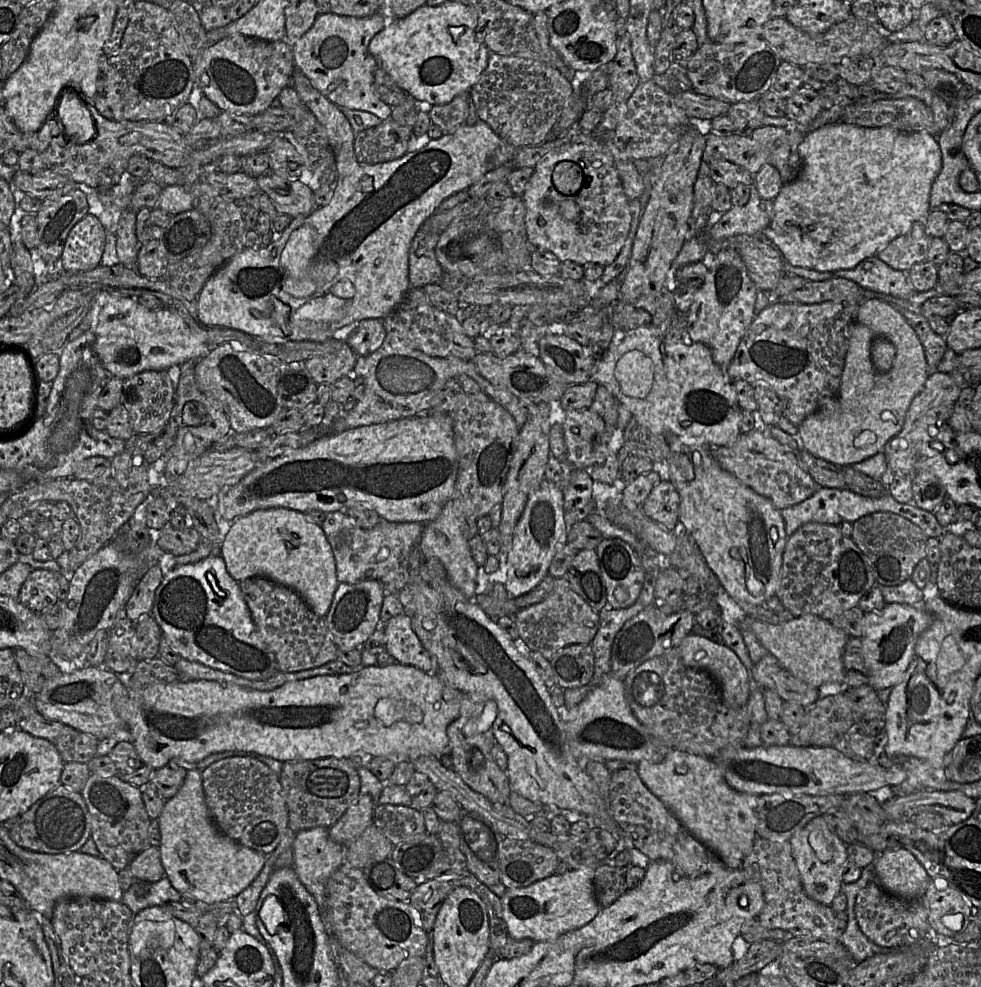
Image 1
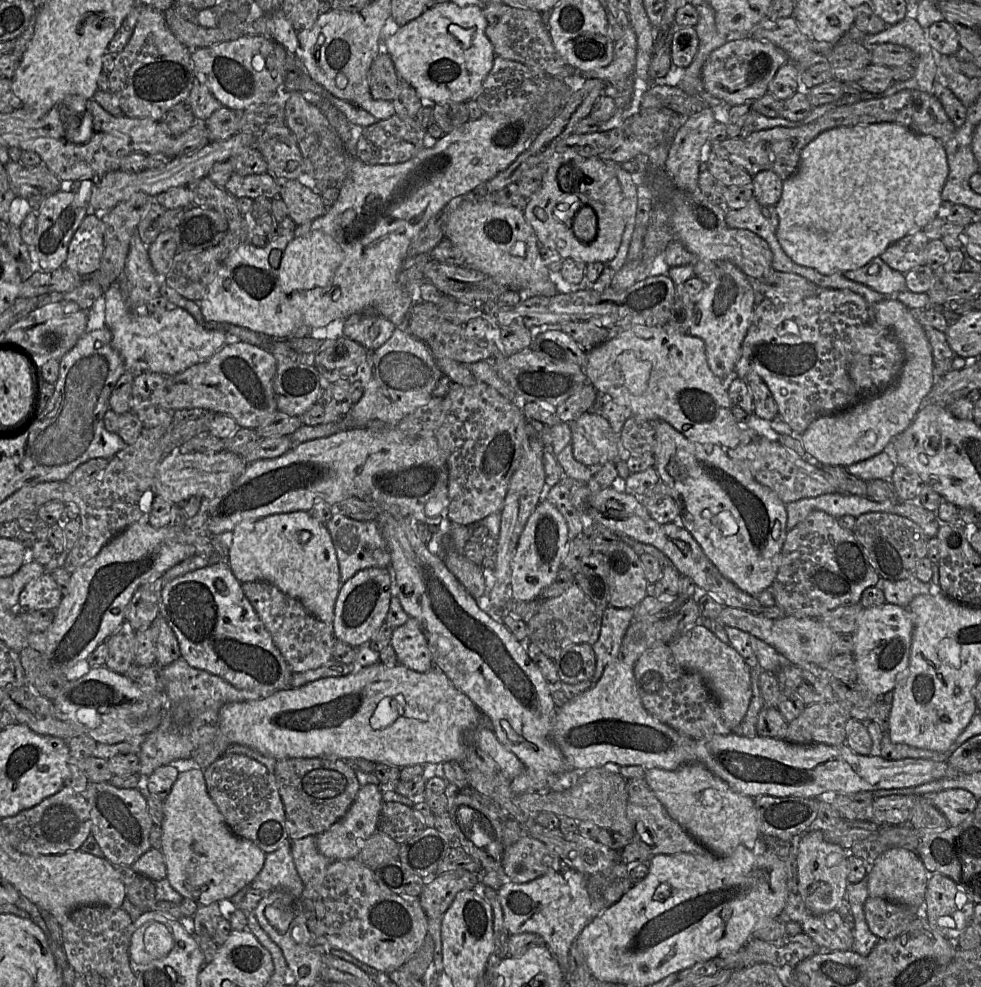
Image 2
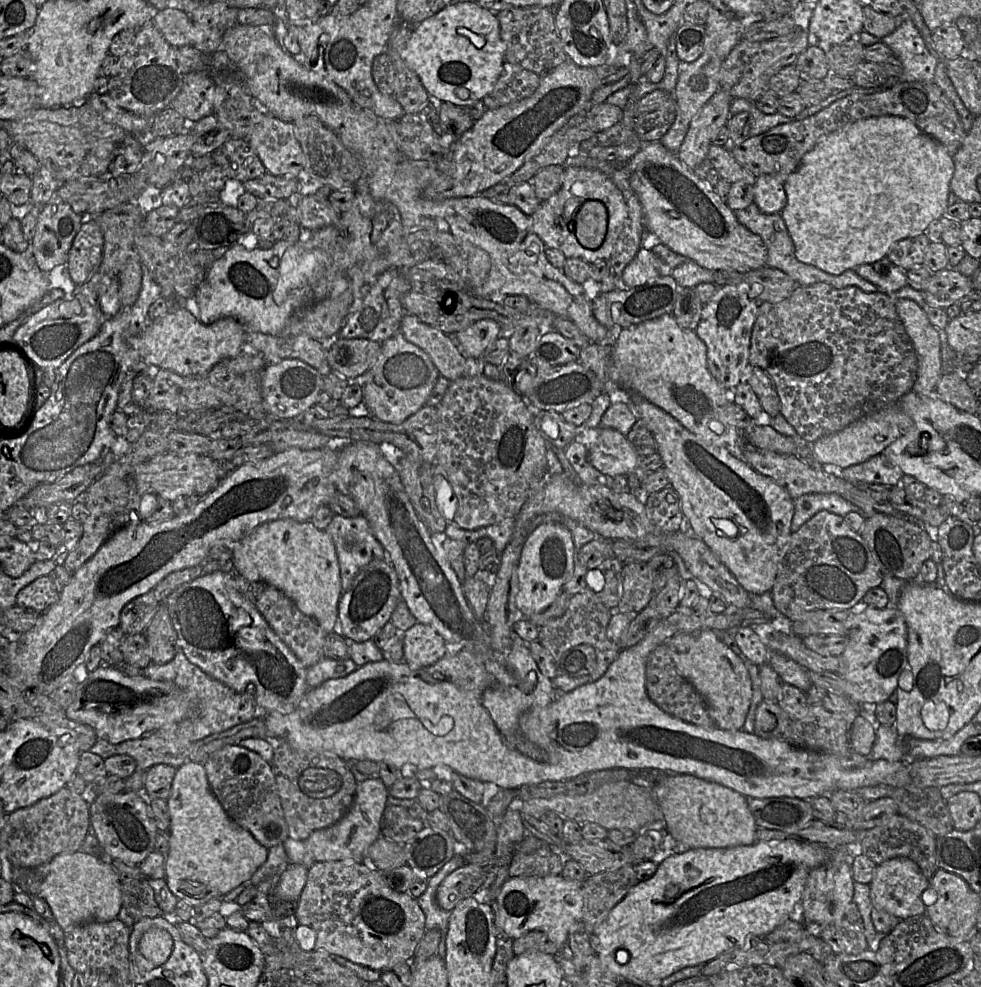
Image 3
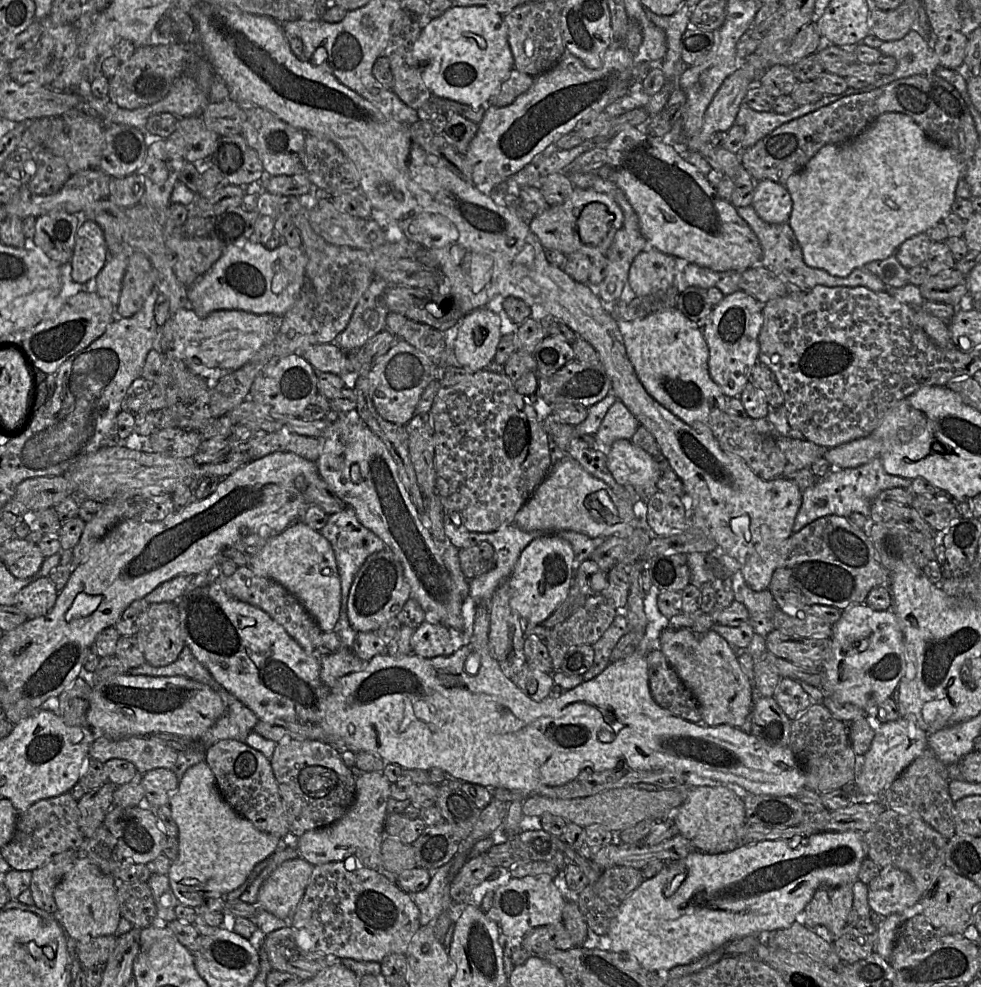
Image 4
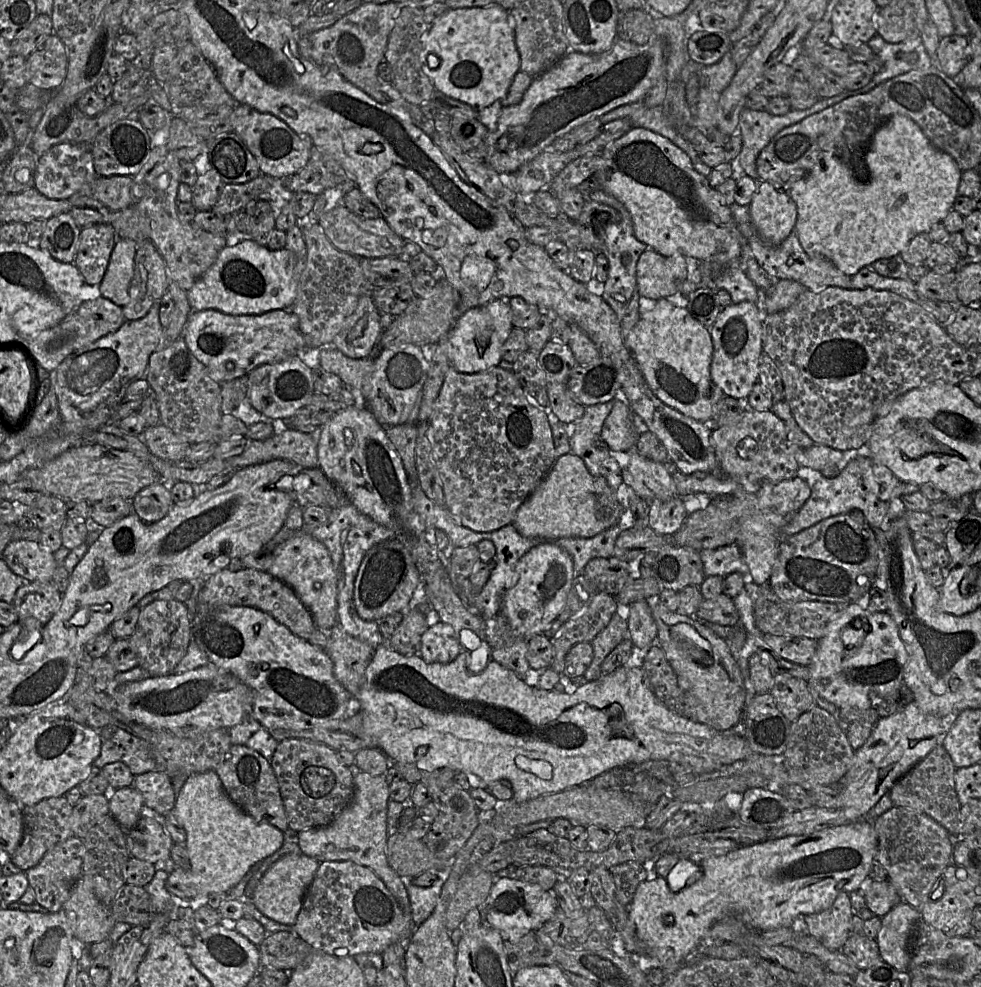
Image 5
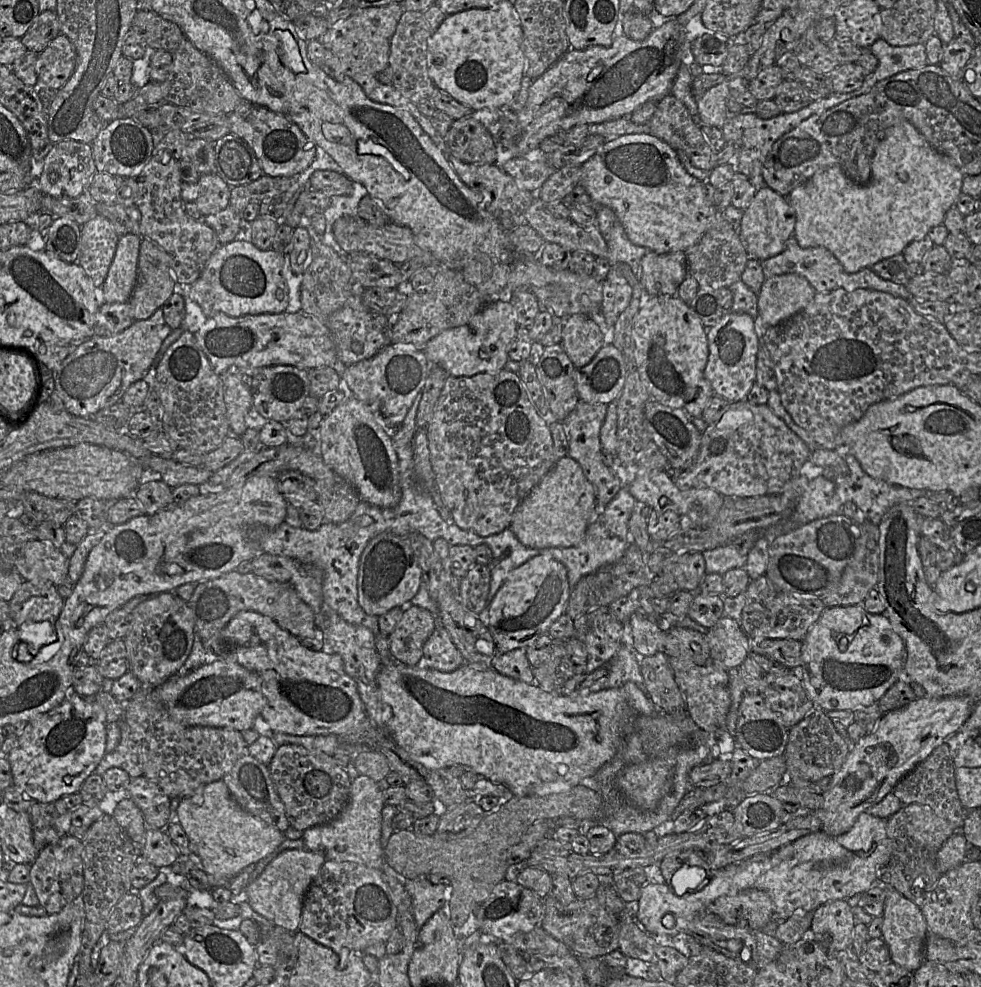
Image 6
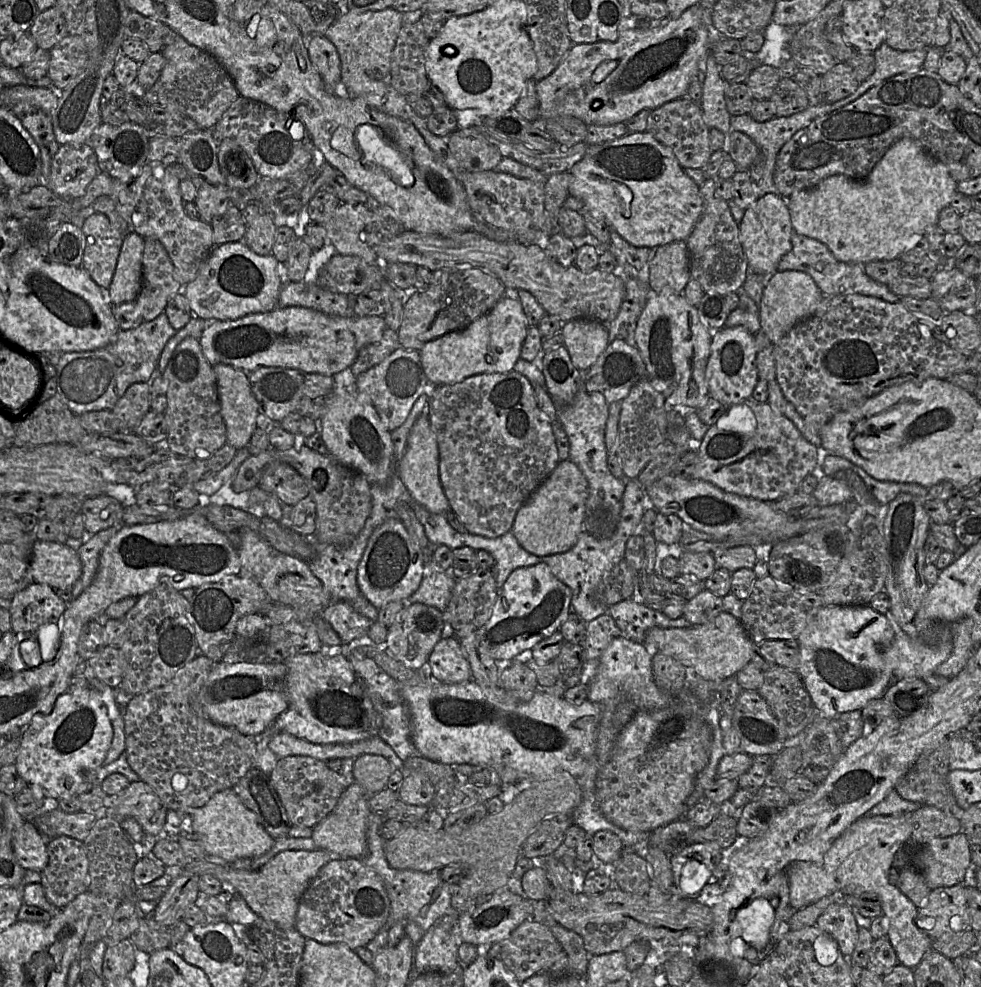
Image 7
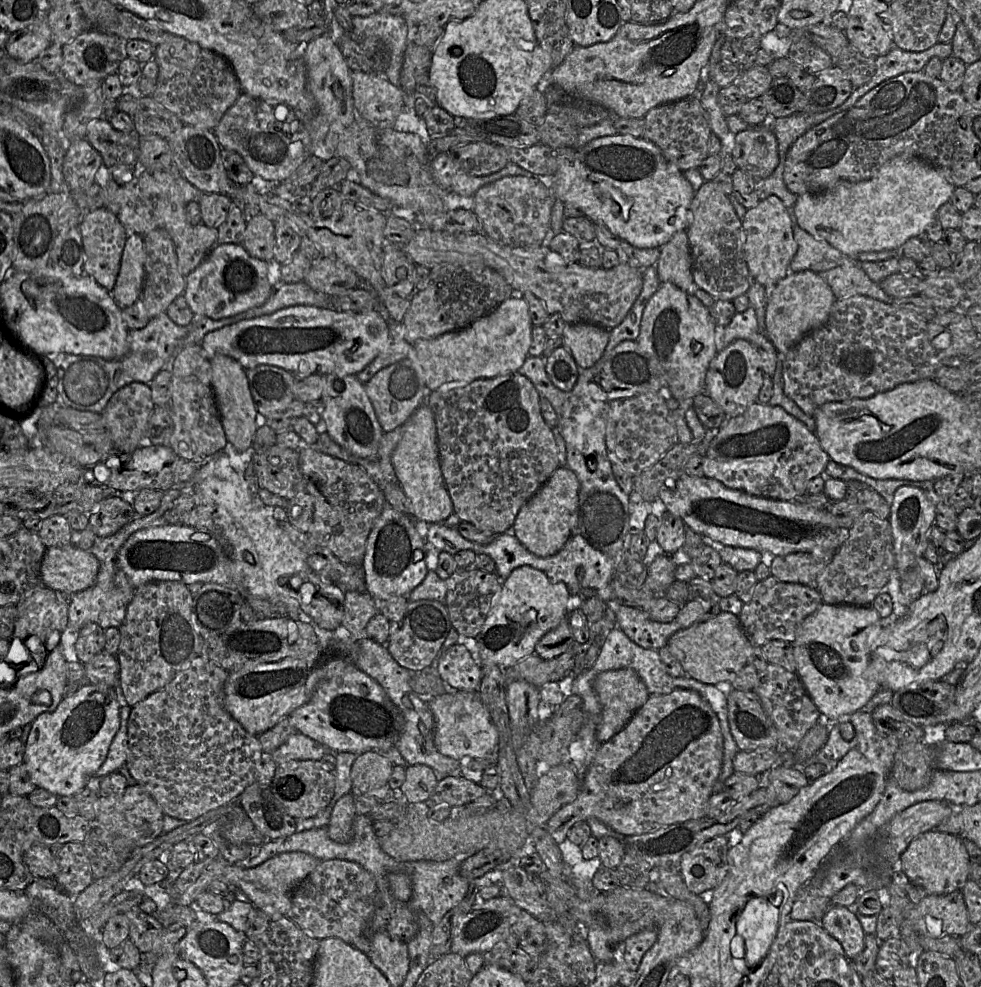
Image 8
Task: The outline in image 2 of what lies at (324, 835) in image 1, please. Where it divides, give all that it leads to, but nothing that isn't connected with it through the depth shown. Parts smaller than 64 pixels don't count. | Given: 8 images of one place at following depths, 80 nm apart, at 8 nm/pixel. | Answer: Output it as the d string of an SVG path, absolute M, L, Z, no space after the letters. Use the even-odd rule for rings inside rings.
M316 836L291 840L290 847L296 871L304 884L304 888L308 884L312 884L315 890L319 890L326 869L332 860L318 851Z

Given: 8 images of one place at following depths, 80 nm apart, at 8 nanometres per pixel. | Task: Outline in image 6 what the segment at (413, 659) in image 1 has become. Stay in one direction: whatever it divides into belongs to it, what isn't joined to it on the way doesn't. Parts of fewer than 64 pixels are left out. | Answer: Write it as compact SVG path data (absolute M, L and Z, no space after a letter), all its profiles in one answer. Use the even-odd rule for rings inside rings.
M441 625L425 642L423 658L427 661L428 668L441 672L453 672L466 663L449 632Z

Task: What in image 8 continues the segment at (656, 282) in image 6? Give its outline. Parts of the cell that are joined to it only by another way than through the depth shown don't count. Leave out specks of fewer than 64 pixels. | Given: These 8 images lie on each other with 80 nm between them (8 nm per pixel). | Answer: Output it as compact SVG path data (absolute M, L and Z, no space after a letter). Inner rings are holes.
M687 229L677 232L670 241L661 247L655 267L661 284L671 283L692 295L699 290L692 277Z

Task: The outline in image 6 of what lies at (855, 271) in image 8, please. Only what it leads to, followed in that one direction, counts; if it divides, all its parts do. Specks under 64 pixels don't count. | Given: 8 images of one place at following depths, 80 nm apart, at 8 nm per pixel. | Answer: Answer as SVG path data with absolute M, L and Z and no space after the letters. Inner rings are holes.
M794 234L788 239L784 250L780 254L760 261L760 263L764 270L765 279L787 273L799 274L808 280L816 293L830 292L838 288L843 288L846 291L869 289L886 292L907 301L912 297L905 285L882 279L870 268L864 268L856 273L847 273L829 250L824 247L802 248L799 246Z

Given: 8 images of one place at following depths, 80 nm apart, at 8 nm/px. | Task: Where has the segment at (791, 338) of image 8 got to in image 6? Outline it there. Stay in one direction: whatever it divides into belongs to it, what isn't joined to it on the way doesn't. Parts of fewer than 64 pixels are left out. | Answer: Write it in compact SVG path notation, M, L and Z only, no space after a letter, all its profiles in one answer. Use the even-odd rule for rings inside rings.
M799 274L771 276L758 293L758 317L764 327L776 326L805 309L815 294L808 280Z

